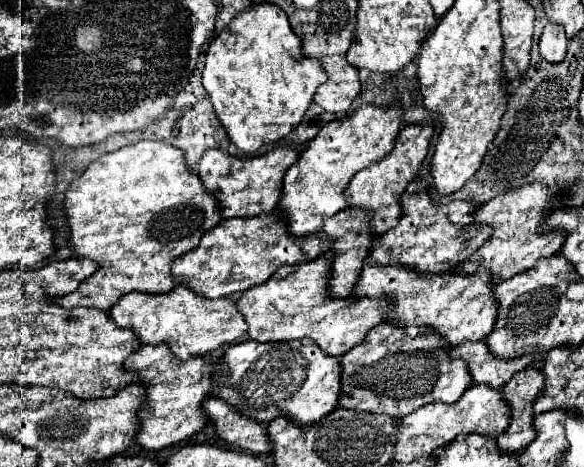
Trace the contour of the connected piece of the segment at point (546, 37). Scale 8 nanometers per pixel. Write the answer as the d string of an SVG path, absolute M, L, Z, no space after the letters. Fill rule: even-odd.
M548 23L540 37L540 55L548 63L560 63L566 57L566 47L568 47L568 37L562 31L562 27Z

